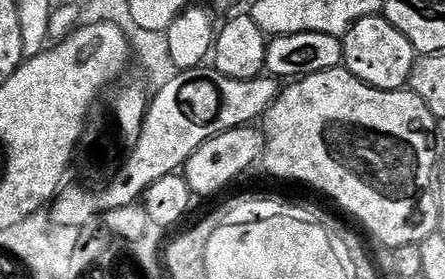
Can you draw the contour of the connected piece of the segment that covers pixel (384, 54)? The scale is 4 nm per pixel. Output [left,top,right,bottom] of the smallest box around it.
[341,16,417,92]

